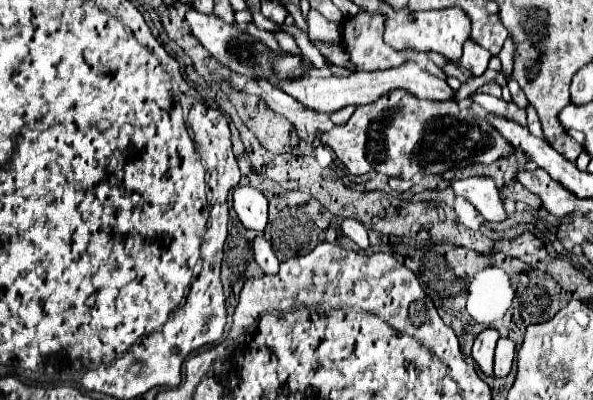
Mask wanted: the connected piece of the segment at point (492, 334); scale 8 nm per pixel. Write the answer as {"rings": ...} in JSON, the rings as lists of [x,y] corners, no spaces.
{"rings":[[[486,329],[476,337],[474,347],[472,347],[474,361],[480,365],[480,369],[488,377],[494,377],[494,349],[496,349],[498,337],[500,335],[496,329]]]}

